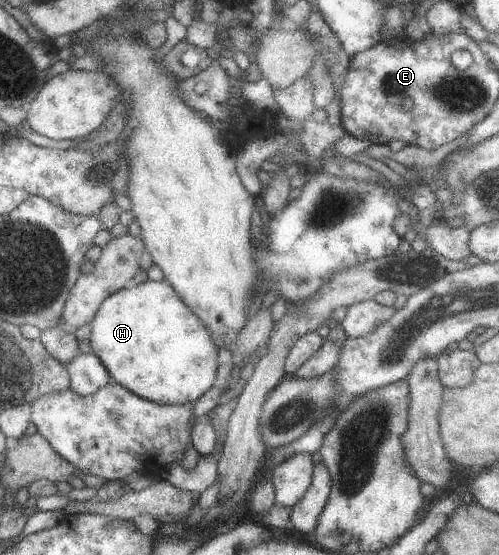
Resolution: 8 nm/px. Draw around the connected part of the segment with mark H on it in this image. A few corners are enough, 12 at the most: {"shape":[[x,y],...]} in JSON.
{"shape":[[161,279],[90,320],[110,380],[162,405],[215,385],[209,331]]}

